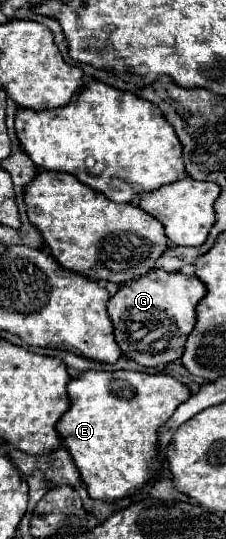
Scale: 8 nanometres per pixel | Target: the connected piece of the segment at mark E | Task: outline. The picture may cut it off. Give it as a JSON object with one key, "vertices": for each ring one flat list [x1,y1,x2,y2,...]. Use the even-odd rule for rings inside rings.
{"vertices":[[83,371,67,385,71,407,61,415,57,429,63,445,69,449,75,465,87,485,91,499,115,503,143,491,145,485,155,485,163,477,163,461,159,455,159,427,175,413,175,409,191,397,187,385,171,375,149,375,137,371]]}

